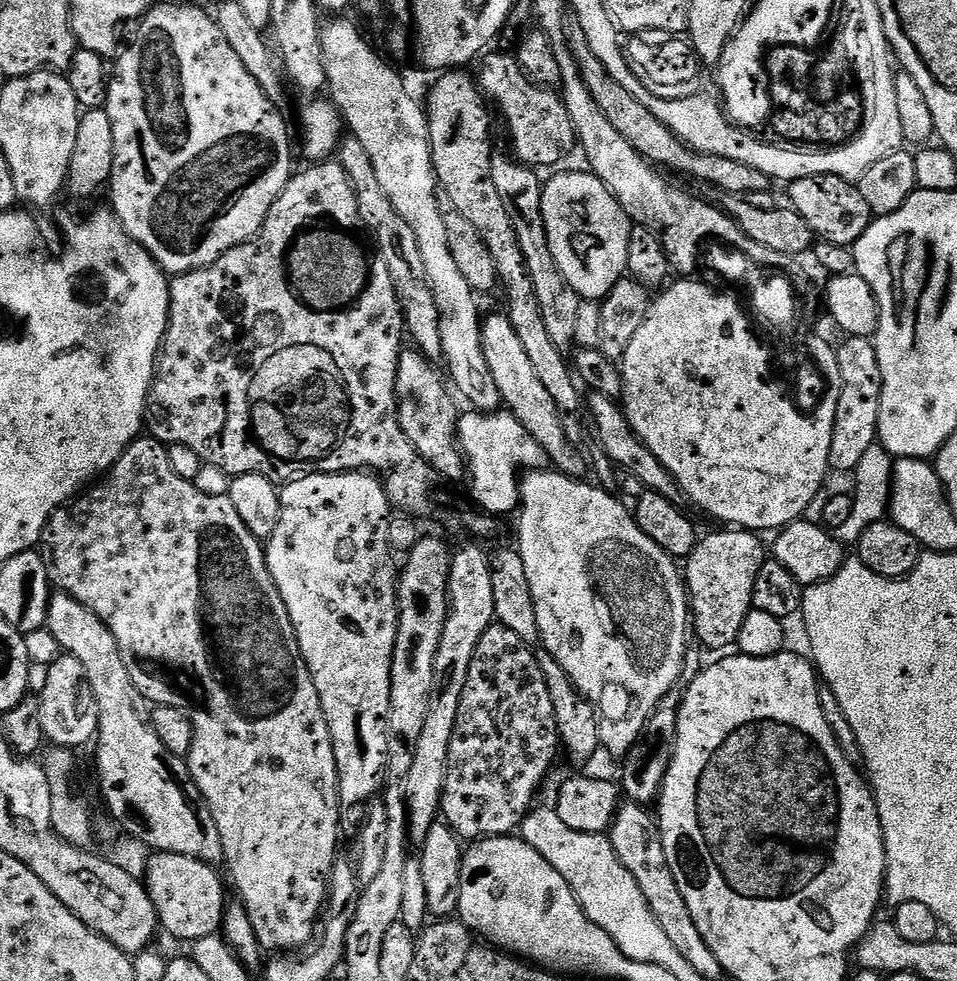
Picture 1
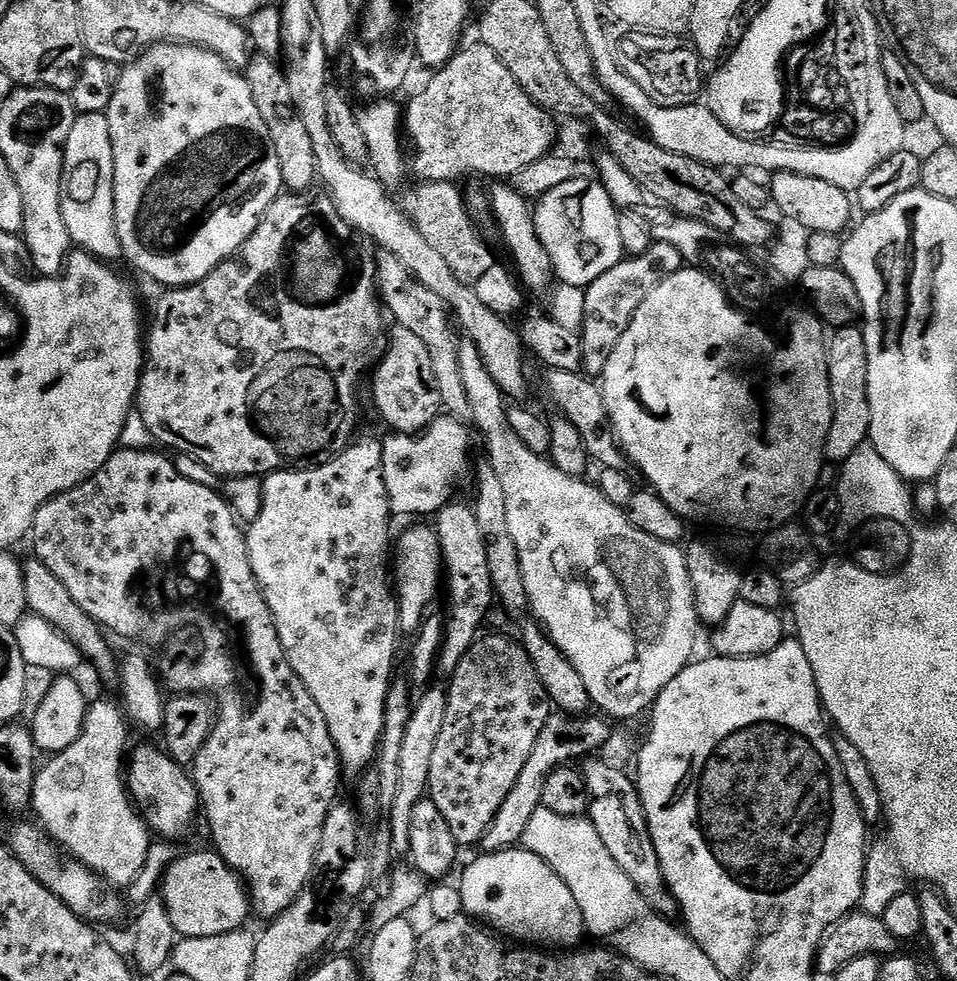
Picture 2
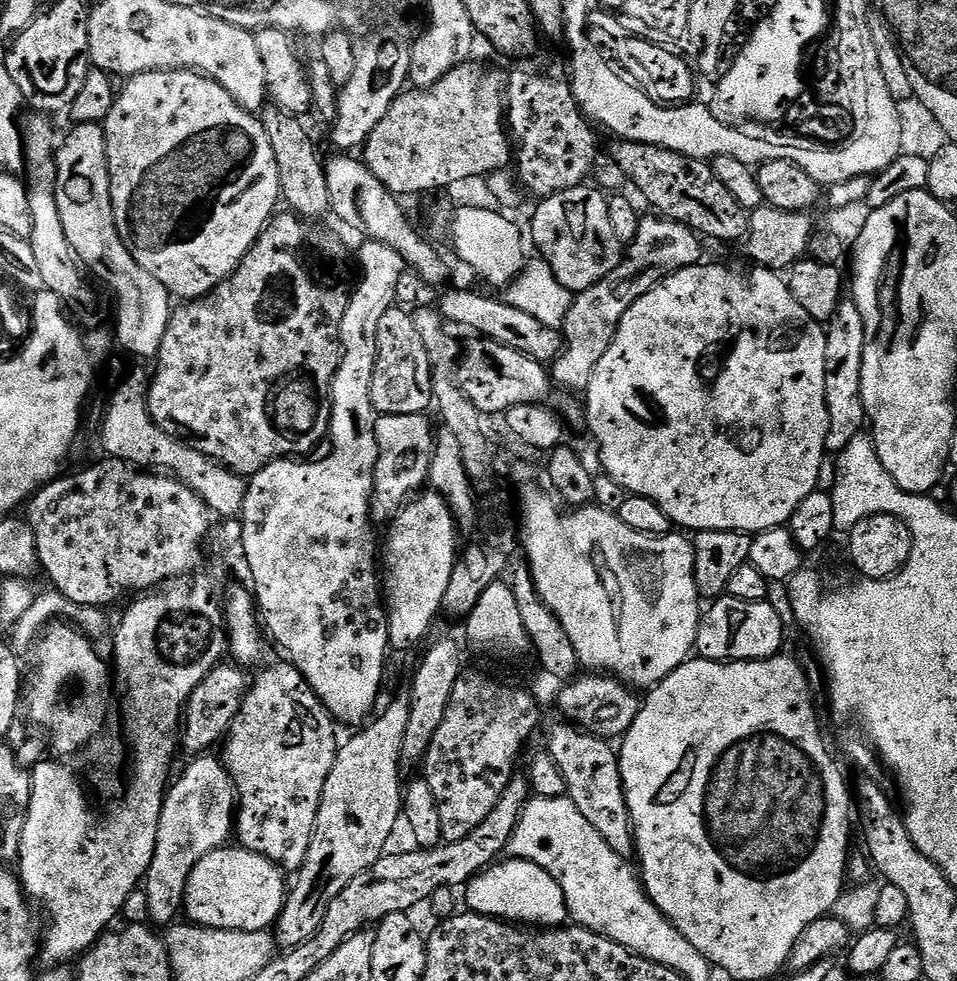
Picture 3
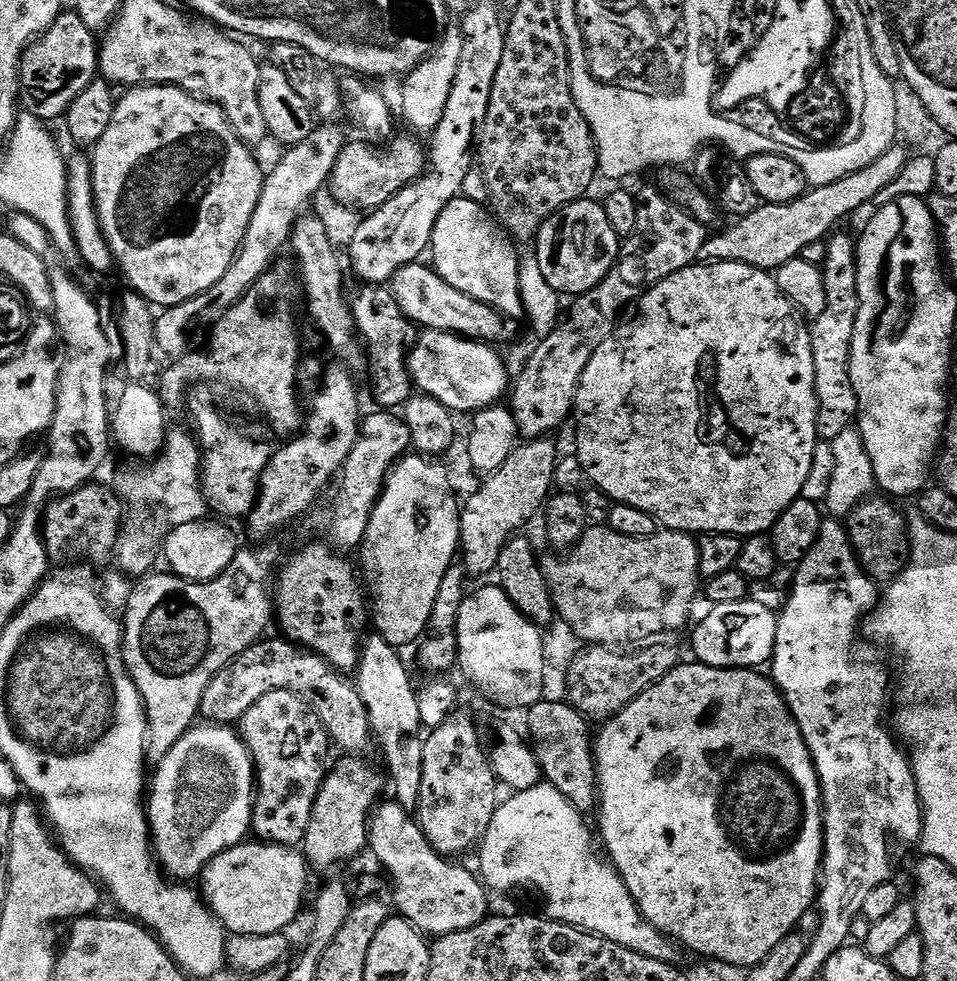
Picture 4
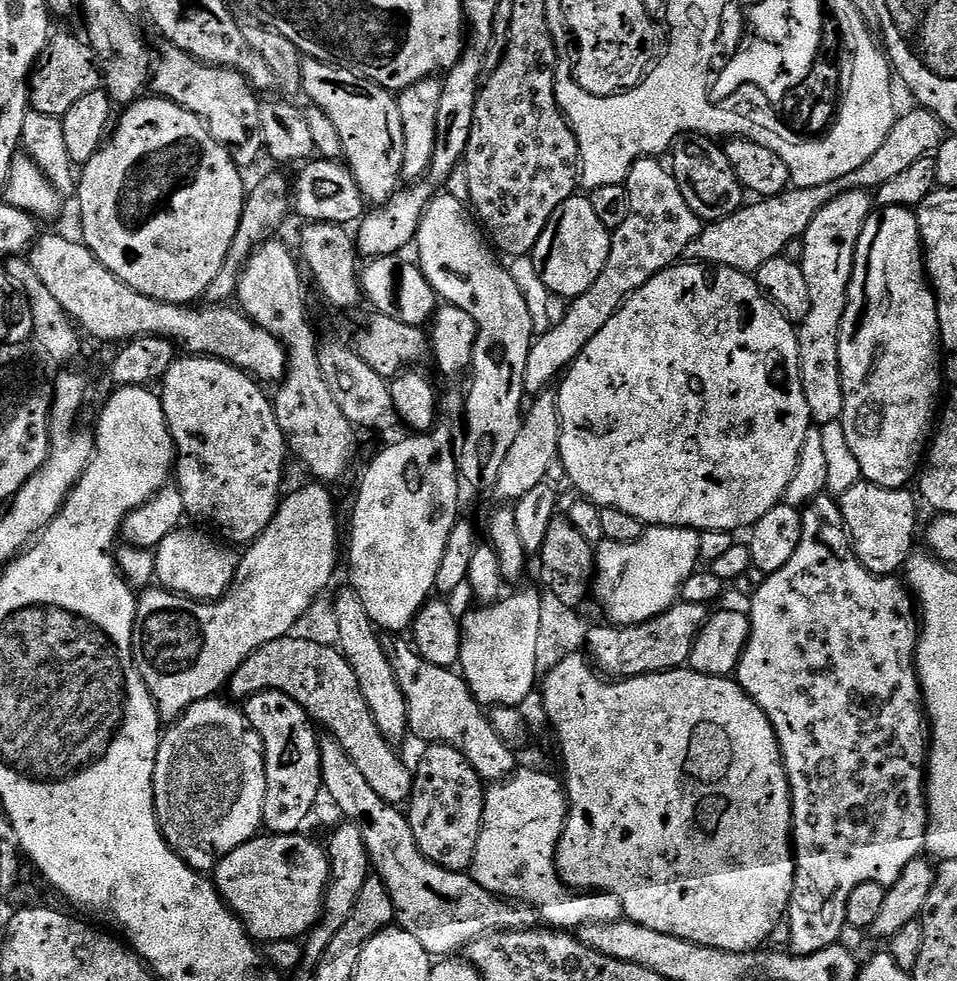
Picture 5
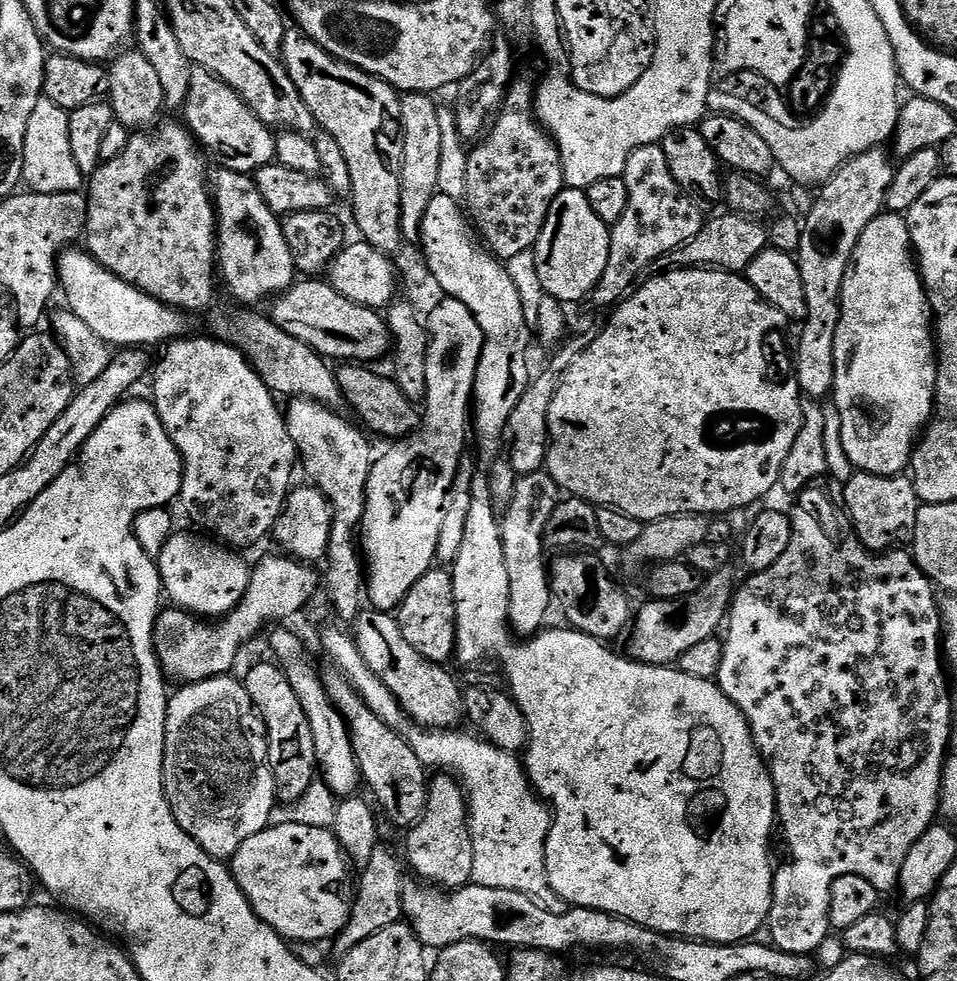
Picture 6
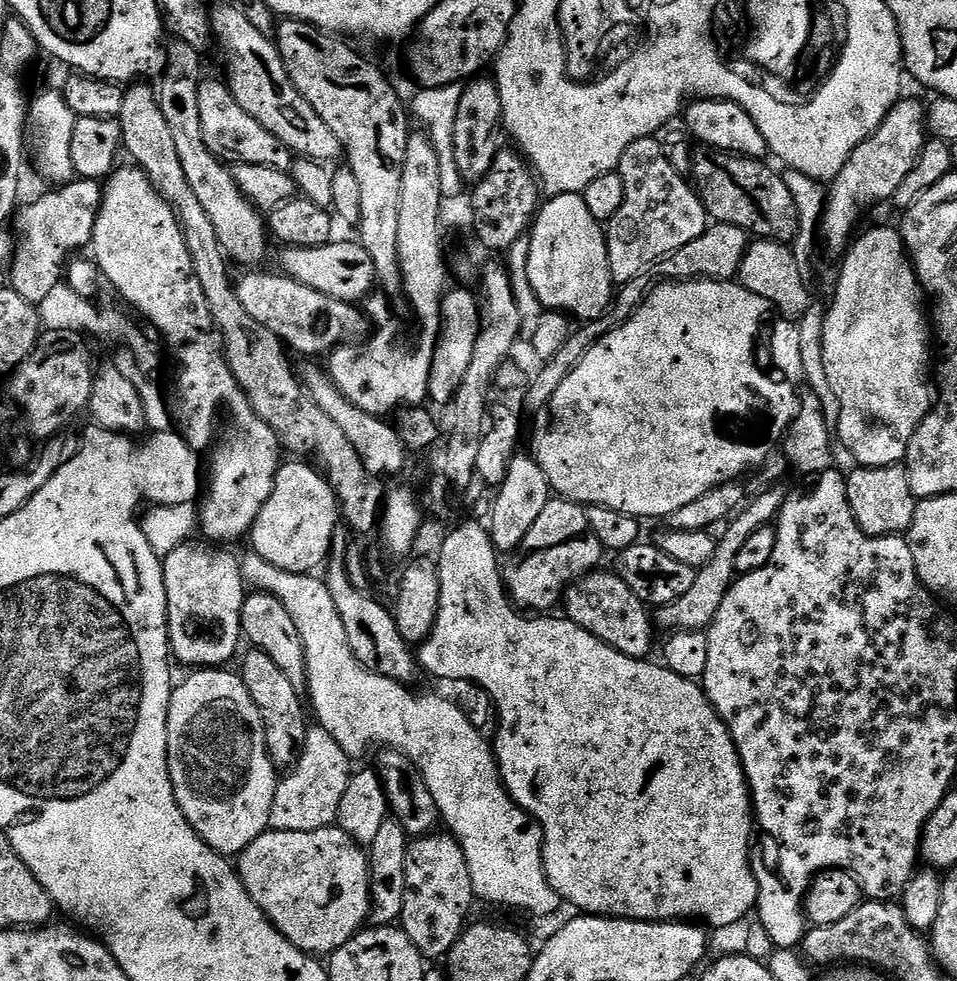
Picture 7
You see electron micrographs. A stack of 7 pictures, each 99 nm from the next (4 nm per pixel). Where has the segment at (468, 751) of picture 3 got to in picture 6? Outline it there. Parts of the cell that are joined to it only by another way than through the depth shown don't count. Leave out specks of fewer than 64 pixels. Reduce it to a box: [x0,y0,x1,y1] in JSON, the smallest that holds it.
[406,774,474,890]

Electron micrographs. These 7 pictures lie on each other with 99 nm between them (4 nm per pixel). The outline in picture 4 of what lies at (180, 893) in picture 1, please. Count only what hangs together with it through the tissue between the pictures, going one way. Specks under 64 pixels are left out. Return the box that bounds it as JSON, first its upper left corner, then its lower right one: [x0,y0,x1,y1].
[202,842,310,936]

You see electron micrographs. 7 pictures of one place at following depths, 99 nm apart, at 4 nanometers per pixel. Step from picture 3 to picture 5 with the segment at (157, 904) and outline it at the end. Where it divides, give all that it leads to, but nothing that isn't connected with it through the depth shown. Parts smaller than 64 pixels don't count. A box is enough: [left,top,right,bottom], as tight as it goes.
[154,698,268,870]

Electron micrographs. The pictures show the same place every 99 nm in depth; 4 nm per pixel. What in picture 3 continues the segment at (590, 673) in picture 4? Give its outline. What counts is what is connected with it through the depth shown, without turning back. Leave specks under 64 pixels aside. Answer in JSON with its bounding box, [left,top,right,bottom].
[555,674,641,742]

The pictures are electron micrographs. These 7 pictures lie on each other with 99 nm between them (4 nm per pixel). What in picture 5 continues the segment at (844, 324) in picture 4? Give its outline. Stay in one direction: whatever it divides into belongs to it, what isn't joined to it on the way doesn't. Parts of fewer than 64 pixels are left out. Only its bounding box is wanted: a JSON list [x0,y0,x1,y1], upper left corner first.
[798,188,874,425]

